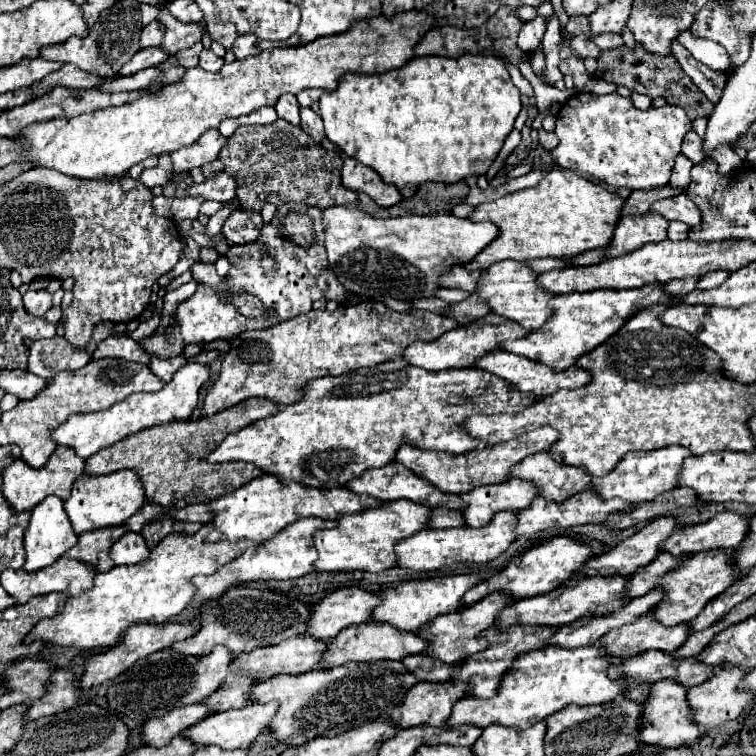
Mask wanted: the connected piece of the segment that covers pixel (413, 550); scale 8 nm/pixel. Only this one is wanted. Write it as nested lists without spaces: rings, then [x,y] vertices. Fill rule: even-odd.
[[[497,512],[493,520],[483,528],[447,528],[447,530],[421,530],[419,534],[405,538],[395,546],[397,560],[401,568],[413,570],[441,570],[457,562],[477,562],[485,564],[499,558],[515,540],[515,512]]]

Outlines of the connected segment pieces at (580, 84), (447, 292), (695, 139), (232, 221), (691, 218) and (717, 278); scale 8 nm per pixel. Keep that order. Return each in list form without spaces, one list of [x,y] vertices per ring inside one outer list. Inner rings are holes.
[[[565,58],[565,60],[561,60],[559,62],[559,70],[573,78],[577,92],[581,92],[585,88],[585,84],[589,82],[589,74],[587,74],[587,70],[585,70],[585,66],[583,66],[583,62],[579,58]]]
[[[441,288],[441,290],[437,292],[437,298],[445,300],[445,302],[451,302],[451,304],[461,302],[461,300],[465,300],[467,296],[469,296],[467,292],[463,292],[463,290],[451,290],[451,288]]]
[[[693,130],[683,138],[683,154],[693,162],[699,164],[703,162],[707,156],[703,154],[703,138],[697,136]]]
[[[233,210],[233,216],[229,216],[223,224],[221,234],[233,242],[233,244],[245,244],[257,240],[263,226],[261,212],[255,210]]]
[[[679,194],[675,198],[667,198],[667,200],[659,200],[651,206],[651,212],[659,212],[661,216],[665,216],[667,220],[679,220],[685,222],[687,226],[697,226],[701,222],[699,218],[699,208],[695,206],[695,202],[691,202],[685,194]]]
[[[717,270],[709,272],[698,279],[696,289],[698,290],[712,289],[714,288],[714,285],[723,284],[723,282],[727,280],[727,276],[729,276],[729,272],[725,272],[725,270]]]

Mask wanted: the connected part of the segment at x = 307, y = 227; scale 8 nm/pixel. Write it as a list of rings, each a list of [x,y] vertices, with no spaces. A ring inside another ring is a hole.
[[[289,212],[283,220],[281,220],[281,236],[295,242],[297,246],[309,248],[315,242],[313,236],[313,218],[305,216],[305,214],[297,214],[297,212]]]

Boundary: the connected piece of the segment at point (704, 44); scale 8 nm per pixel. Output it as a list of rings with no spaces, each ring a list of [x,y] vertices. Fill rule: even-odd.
[[[689,30],[679,34],[679,42],[691,50],[691,54],[705,66],[719,70],[719,72],[729,72],[731,70],[731,60],[727,58],[725,50],[719,44],[713,44],[711,40],[699,40],[695,38]]]

